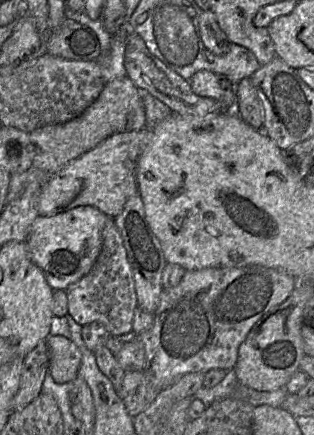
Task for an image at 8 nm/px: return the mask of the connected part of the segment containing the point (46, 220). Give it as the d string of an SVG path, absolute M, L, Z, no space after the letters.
M85 205L51 216L38 216L35 219L25 239L27 252L31 261L43 271L53 290L65 290L90 272L101 251L102 233L108 218L109 216L96 207Z

